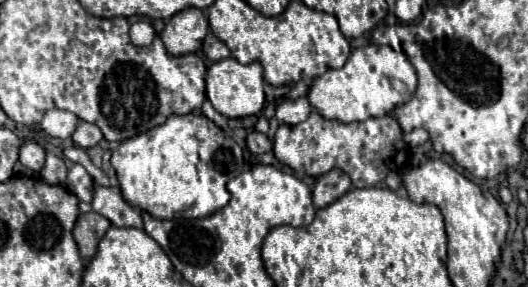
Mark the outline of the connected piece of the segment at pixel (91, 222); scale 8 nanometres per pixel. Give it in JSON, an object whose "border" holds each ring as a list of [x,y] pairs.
{"border":[[[87,212],[87,214],[79,216],[75,230],[73,230],[73,236],[75,236],[75,242],[79,246],[81,258],[85,262],[91,262],[91,258],[97,252],[97,244],[101,242],[101,238],[109,230],[109,226],[111,226],[111,222],[97,212]]]}

